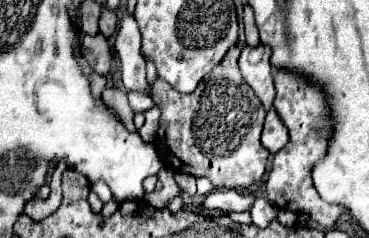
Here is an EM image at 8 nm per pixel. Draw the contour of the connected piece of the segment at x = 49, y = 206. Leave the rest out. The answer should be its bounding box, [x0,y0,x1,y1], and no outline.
[25,166,67,222]

